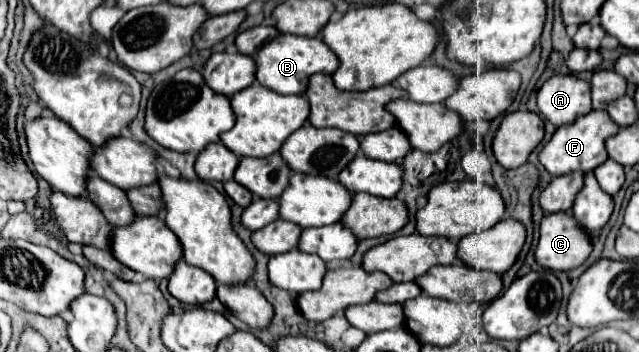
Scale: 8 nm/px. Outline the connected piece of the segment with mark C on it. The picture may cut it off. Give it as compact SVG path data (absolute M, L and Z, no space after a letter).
M552 213L542 219L536 259L552 271L568 271L582 265L592 253L588 233L570 213Z

